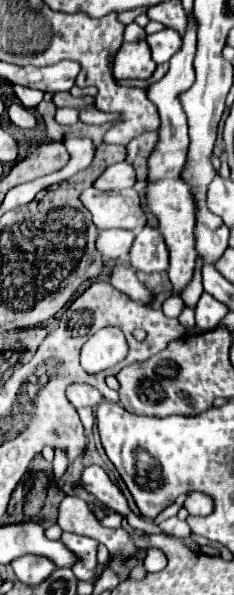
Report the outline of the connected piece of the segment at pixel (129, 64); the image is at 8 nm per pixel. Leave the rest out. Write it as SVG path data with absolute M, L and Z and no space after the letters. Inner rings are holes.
M147 42L123 44L121 52L115 56L115 76L121 80L147 80L155 70L155 62L151 58L151 50Z

